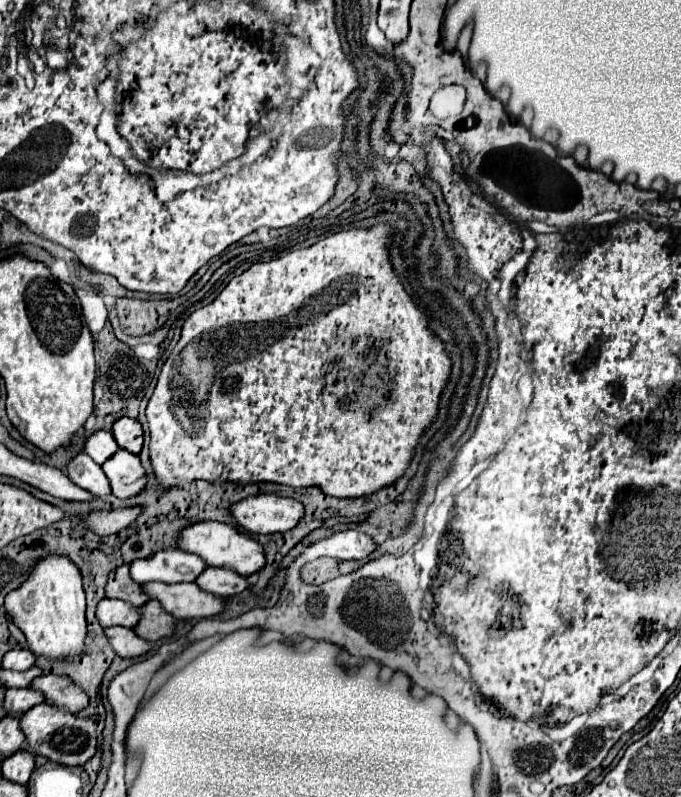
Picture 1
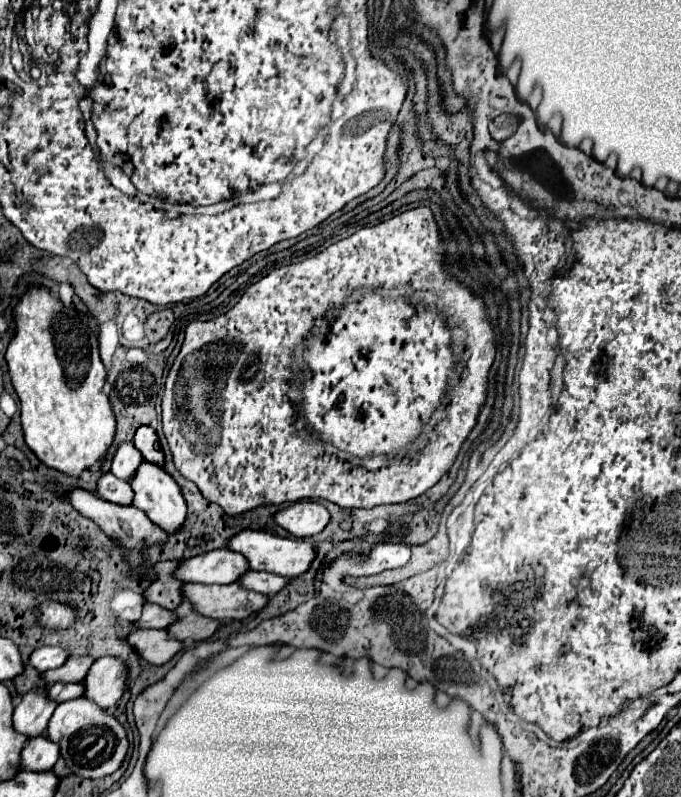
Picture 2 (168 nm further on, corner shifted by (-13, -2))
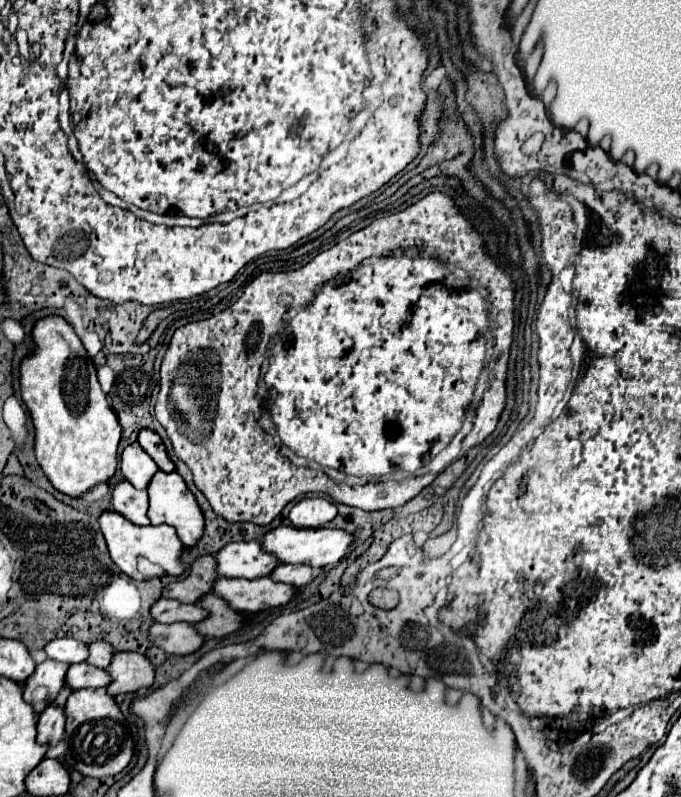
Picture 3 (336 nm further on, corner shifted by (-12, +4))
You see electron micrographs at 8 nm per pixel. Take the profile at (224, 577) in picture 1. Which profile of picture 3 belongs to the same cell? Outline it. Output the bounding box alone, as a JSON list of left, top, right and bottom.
[270,565,318,587]

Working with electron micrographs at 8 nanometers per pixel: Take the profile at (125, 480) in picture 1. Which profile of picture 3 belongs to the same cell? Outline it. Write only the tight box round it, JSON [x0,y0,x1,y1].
[148,471,204,547]

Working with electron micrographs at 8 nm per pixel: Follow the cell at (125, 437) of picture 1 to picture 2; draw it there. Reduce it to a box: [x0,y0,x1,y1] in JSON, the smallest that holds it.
[133,425,163,465]

